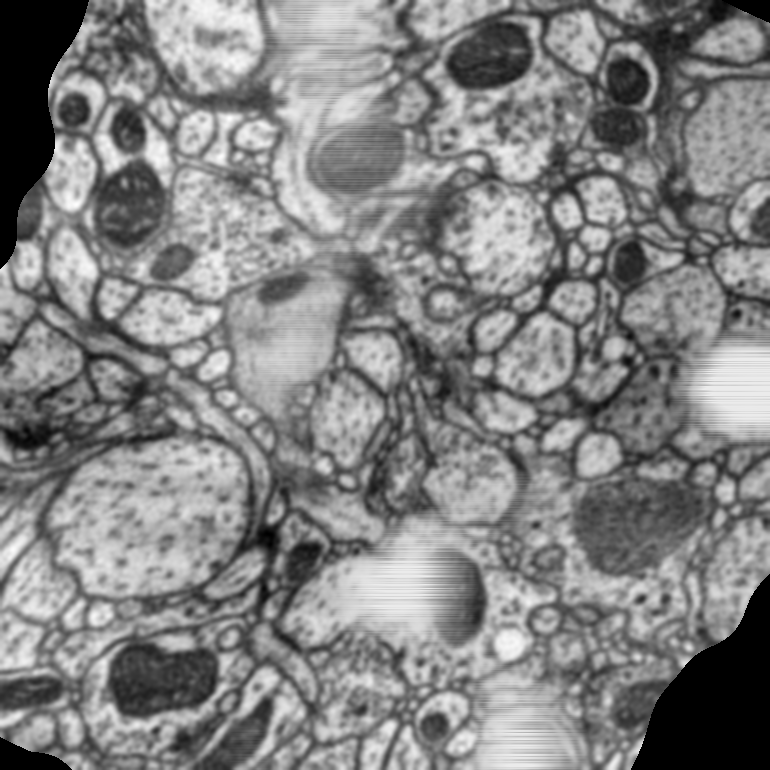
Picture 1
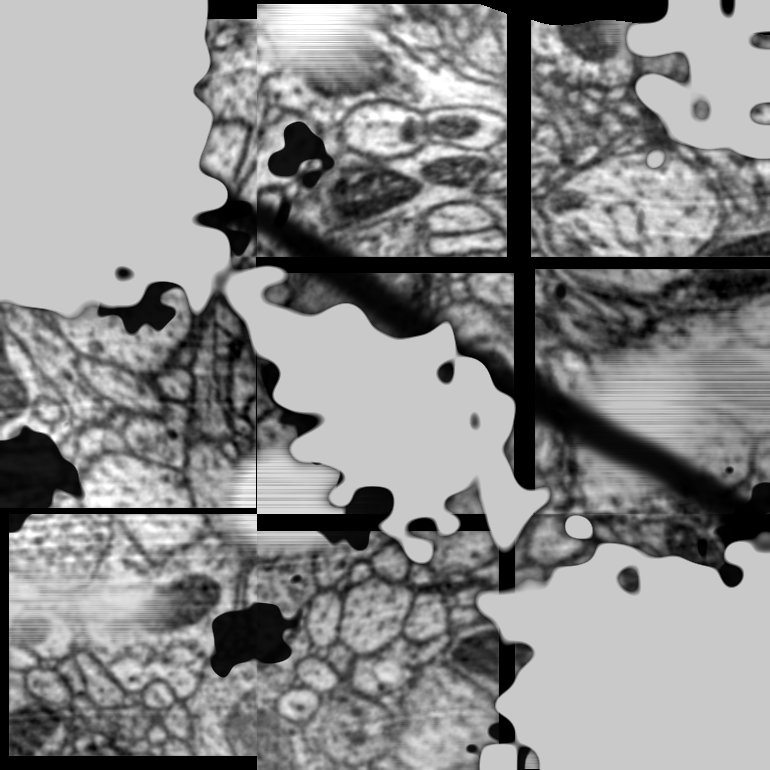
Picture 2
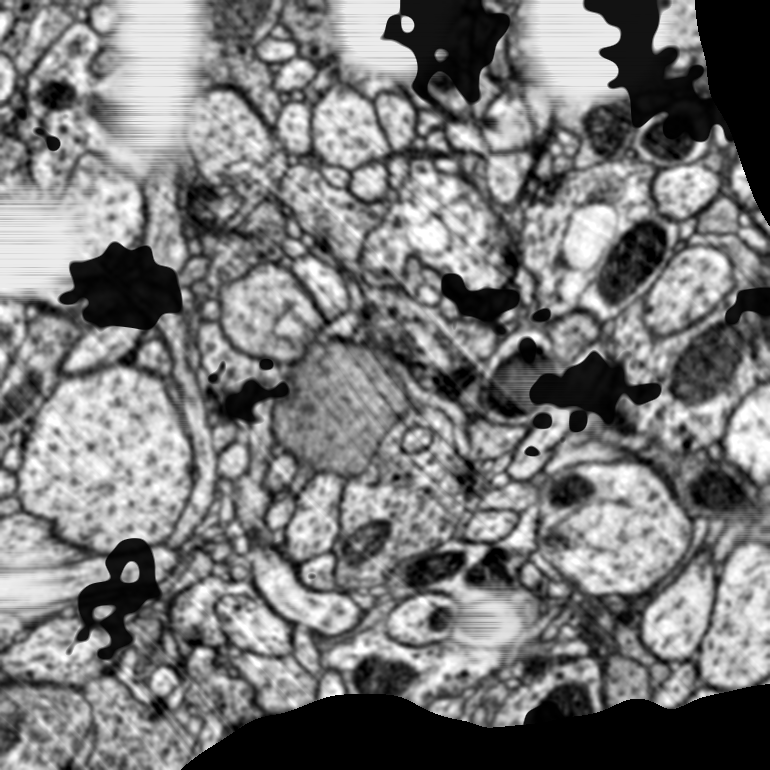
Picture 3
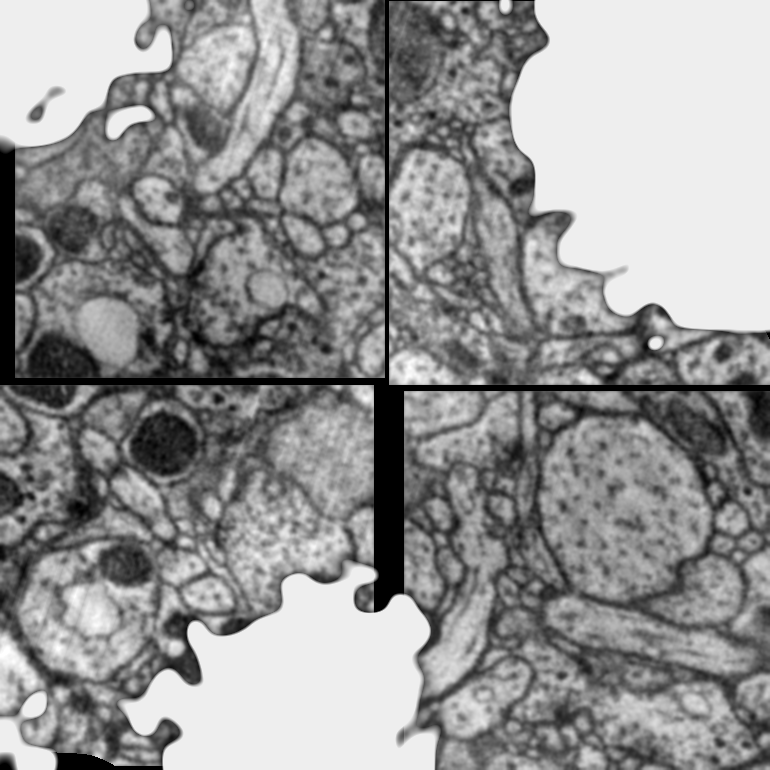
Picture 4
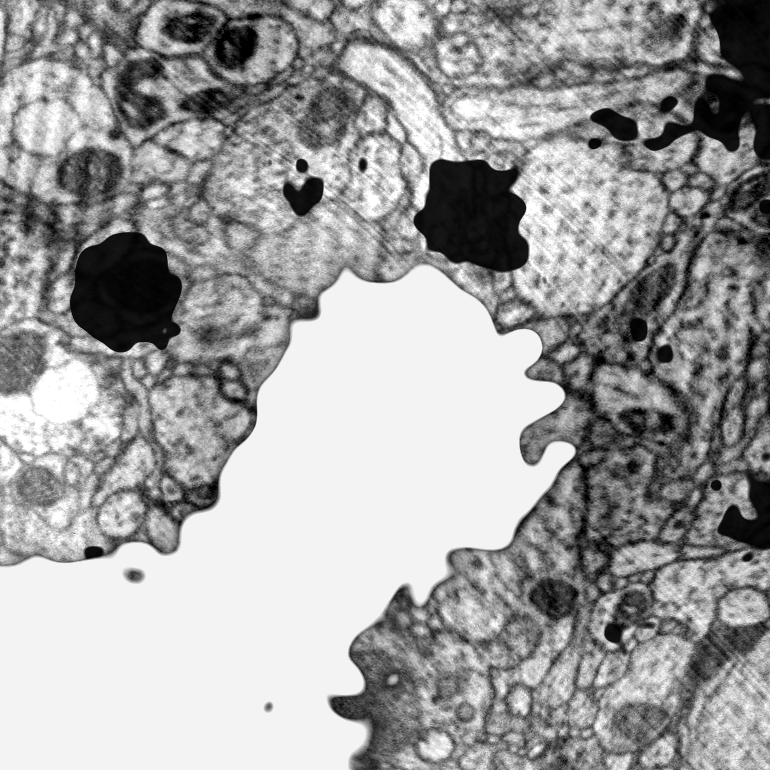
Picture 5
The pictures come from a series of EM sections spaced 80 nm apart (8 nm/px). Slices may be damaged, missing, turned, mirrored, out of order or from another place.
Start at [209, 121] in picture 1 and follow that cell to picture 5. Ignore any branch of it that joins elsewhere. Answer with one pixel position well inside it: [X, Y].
[197, 140]

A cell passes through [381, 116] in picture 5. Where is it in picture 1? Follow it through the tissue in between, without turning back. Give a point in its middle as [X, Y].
[115, 295]

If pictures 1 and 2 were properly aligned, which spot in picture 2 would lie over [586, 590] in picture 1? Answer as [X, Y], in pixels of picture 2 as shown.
[195, 717]

